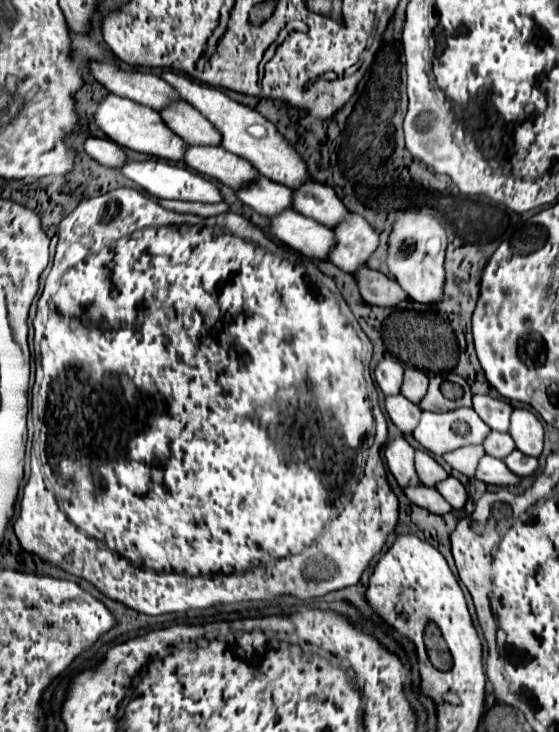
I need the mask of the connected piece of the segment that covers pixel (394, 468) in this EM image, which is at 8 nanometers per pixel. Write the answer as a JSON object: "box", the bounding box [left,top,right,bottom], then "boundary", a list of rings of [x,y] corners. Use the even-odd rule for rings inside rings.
{"box":[384,436,420,488],"boundary":[[[402,436],[394,438],[386,446],[384,454],[386,454],[390,472],[394,474],[394,478],[402,488],[420,484],[420,478],[416,476],[416,468],[414,468],[414,448]]]}

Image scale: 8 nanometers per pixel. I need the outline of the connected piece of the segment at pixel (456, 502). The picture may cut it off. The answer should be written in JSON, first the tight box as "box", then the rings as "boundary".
{"box":[436,476,468,510],"boundary":[[[448,476],[448,478],[442,480],[436,488],[438,488],[438,492],[450,502],[450,506],[452,506],[454,510],[462,510],[462,508],[464,508],[466,500],[468,500],[468,492],[466,492],[466,486],[464,486],[460,480],[456,480],[454,476]]]}

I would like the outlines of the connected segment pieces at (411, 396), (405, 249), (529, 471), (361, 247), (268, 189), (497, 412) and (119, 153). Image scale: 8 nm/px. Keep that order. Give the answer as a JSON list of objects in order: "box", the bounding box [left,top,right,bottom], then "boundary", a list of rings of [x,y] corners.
[{"box":[402,368,428,404],"boundary":[[[406,368],[406,372],[404,372],[404,384],[402,384],[402,394],[410,402],[418,404],[424,398],[426,390],[428,390],[428,376],[424,372],[416,370],[416,368]]]},{"box":[388,210,446,304],"boundary":[[[406,210],[394,222],[388,238],[388,268],[410,296],[418,304],[438,304],[444,294],[444,254],[446,254],[446,232],[444,226],[422,210]]]},{"box":[504,450,538,476],"boundary":[[[514,450],[510,456],[504,458],[504,462],[518,476],[532,476],[538,470],[538,458],[528,458],[520,450]]]},{"box":[330,214,380,274],"boundary":[[[356,214],[336,226],[334,232],[336,248],[330,254],[330,262],[350,274],[358,272],[380,244],[374,228],[362,216]]]},{"box":[236,176,292,218],"boundary":[[[260,176],[248,188],[238,190],[236,194],[246,206],[254,208],[258,214],[268,218],[276,216],[276,212],[284,212],[292,208],[292,190],[264,176]]]},{"box":[474,396,514,432],"boundary":[[[474,396],[474,410],[492,430],[508,432],[510,414],[514,408],[506,400],[498,400],[492,396]]]},{"box":[84,138,128,168],"boundary":[[[86,138],[84,150],[88,156],[92,156],[96,162],[110,166],[110,168],[120,168],[128,162],[128,156],[122,146],[108,138]]]}]

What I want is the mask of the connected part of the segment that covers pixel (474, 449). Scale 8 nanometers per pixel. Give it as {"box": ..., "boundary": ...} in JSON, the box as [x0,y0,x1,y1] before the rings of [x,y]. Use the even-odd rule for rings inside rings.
{"box":[444,446,484,478],"boundary":[[[464,446],[454,452],[448,452],[444,460],[458,472],[462,472],[468,478],[474,478],[476,464],[480,462],[480,456],[484,456],[484,446]]]}

